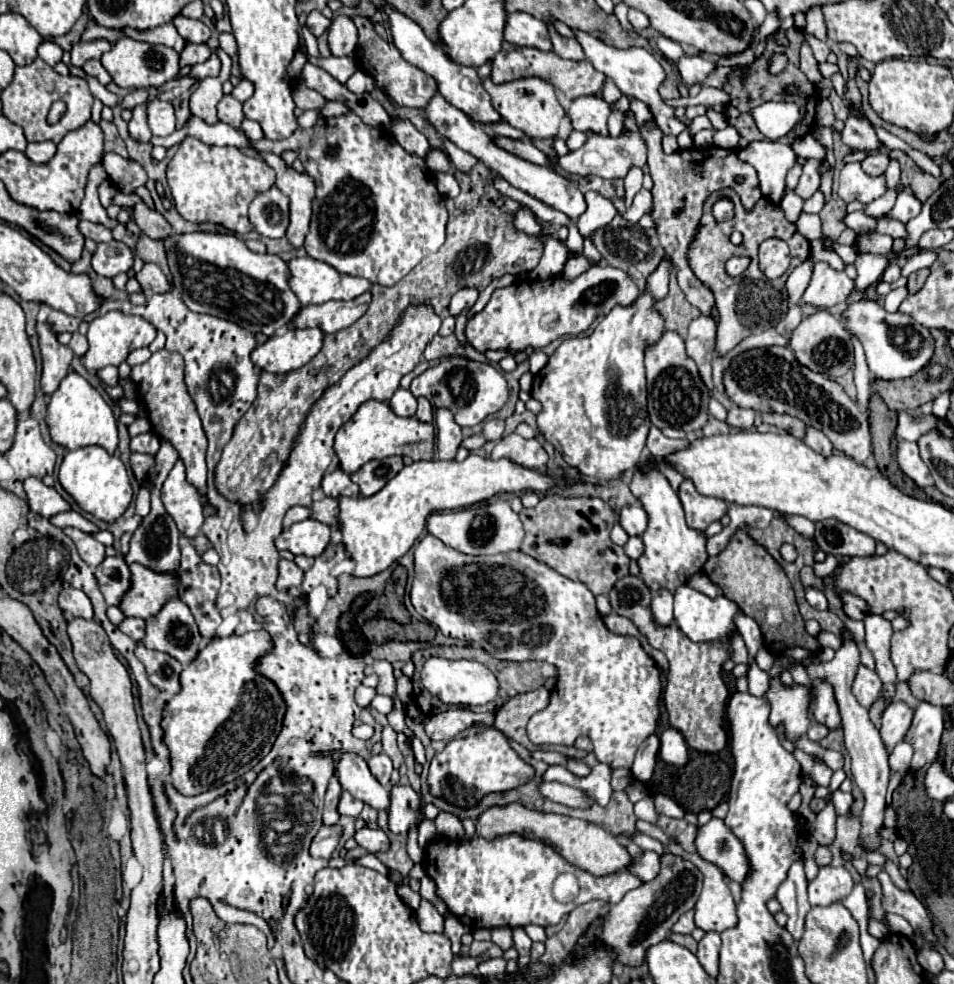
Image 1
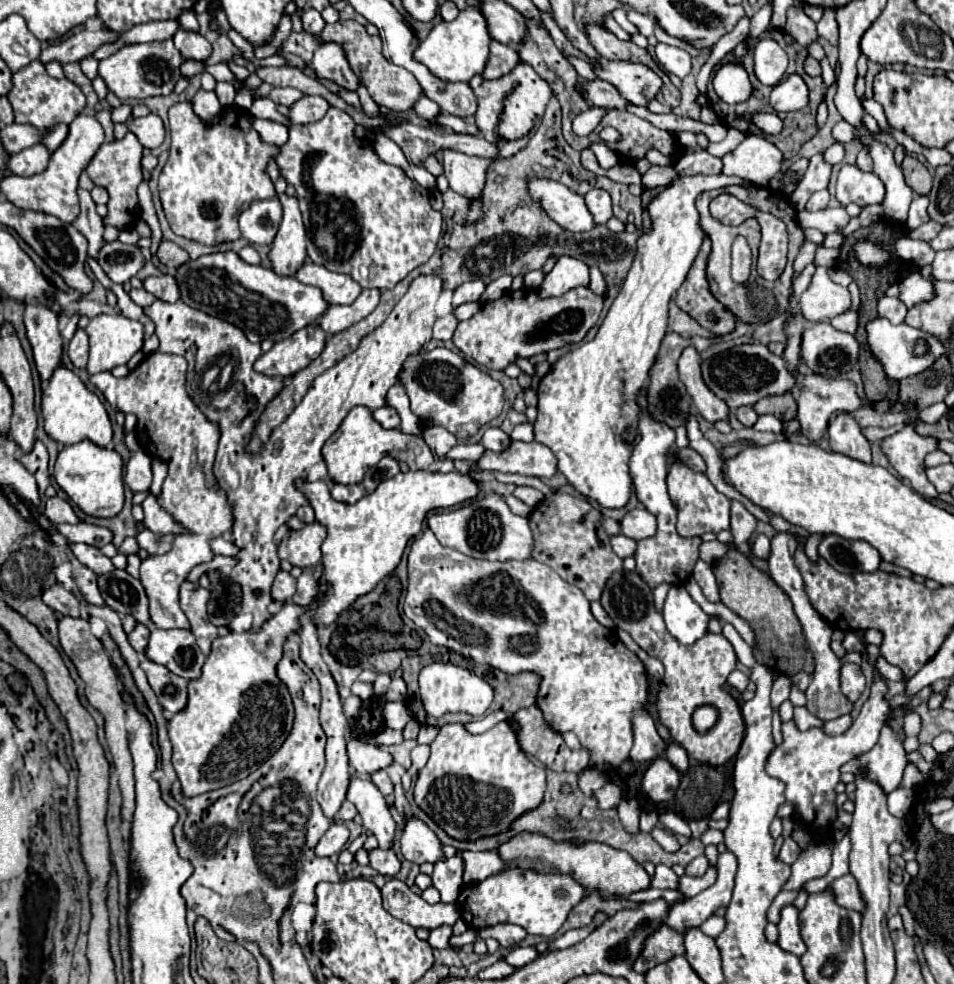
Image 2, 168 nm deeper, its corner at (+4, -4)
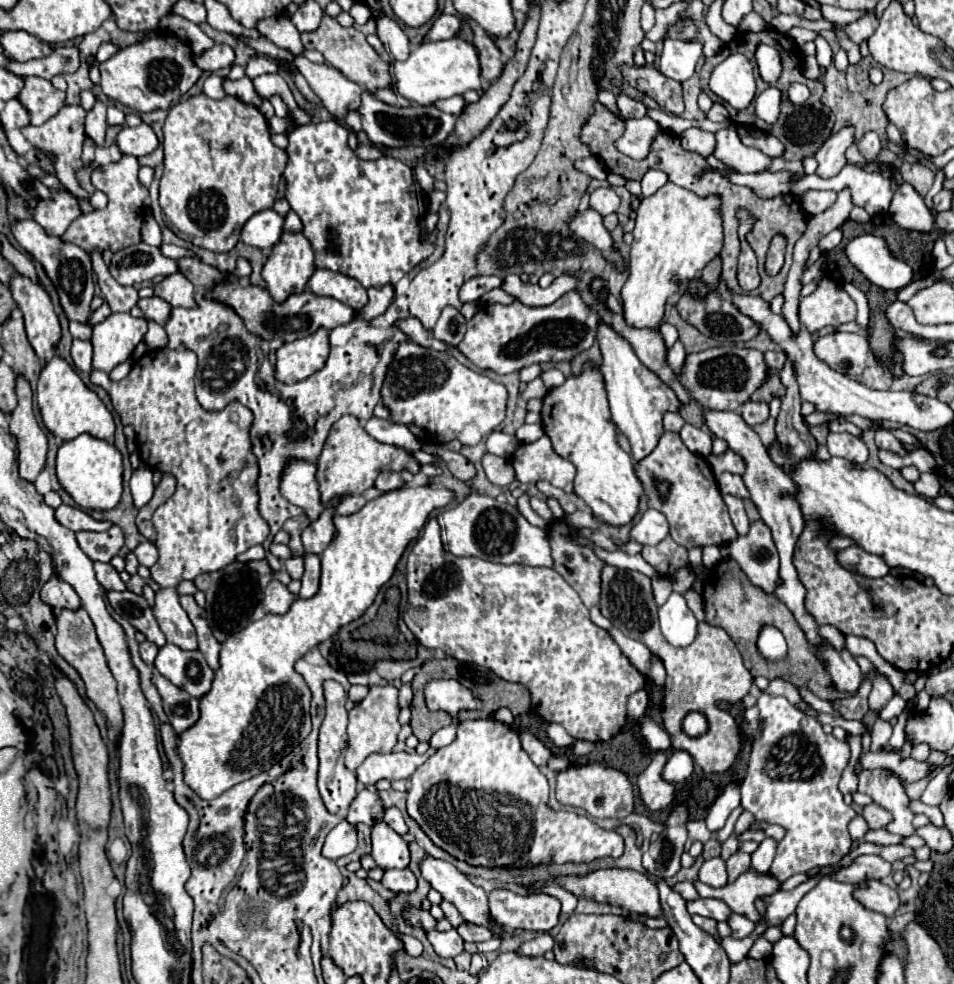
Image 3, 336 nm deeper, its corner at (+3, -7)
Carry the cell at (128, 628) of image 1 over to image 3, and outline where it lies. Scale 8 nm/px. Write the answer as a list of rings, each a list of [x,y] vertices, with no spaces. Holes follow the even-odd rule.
[[[141,642],[141,646],[139,646],[139,652],[141,652],[141,658],[143,658],[143,662],[147,664],[147,666],[153,666],[153,660],[155,660],[155,656],[157,656],[157,652],[159,652],[159,648],[153,644],[153,642]]]

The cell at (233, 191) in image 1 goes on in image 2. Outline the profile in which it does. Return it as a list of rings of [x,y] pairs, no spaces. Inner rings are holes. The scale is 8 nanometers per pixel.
[[[190,103],[172,105],[168,119],[172,147],[160,173],[158,189],[172,231],[204,245],[238,239],[238,215],[250,203],[276,195],[274,183],[266,173],[266,163],[278,153],[278,147],[262,143],[252,129],[250,113],[236,105],[226,107],[216,125],[200,121]]]

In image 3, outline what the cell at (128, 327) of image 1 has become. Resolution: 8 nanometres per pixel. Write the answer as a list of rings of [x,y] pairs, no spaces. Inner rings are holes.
[[[111,314],[107,320],[93,326],[93,338],[91,338],[93,368],[103,370],[103,372],[111,372],[115,366],[119,366],[121,362],[125,362],[131,356],[131,352],[141,342],[145,332],[147,332],[147,320],[145,318],[133,318],[131,314]]]

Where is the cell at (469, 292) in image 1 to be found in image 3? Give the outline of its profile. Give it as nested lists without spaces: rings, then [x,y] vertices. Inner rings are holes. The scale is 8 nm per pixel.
[[[473,276],[463,282],[463,286],[459,290],[459,298],[461,298],[461,302],[477,302],[489,290],[499,288],[501,282],[503,280],[499,276]]]

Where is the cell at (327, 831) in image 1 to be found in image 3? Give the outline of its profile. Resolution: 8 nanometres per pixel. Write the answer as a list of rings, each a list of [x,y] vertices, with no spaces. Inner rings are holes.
[[[343,820],[329,832],[323,844],[323,856],[329,860],[337,860],[341,856],[351,854],[355,848],[357,848],[357,828],[347,820]]]

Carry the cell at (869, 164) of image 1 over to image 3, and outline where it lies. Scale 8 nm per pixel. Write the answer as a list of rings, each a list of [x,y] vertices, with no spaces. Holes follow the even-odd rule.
[[[867,132],[863,134],[863,138],[857,142],[859,152],[867,158],[867,160],[875,160],[879,150],[881,150],[881,140],[877,136],[877,132]]]

